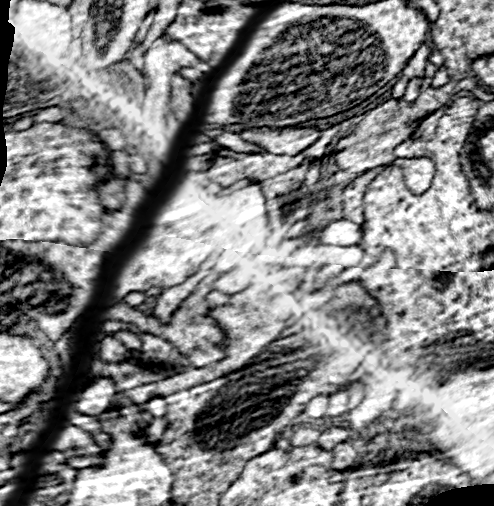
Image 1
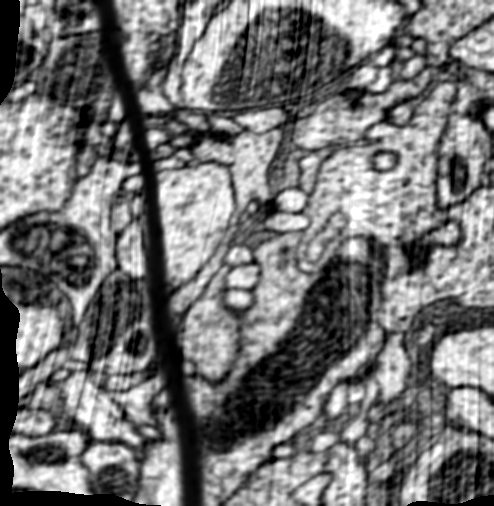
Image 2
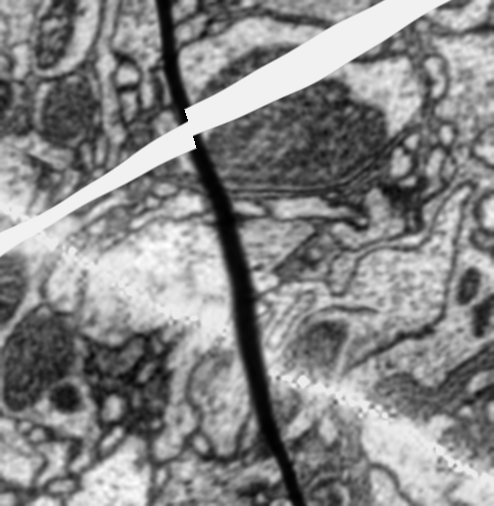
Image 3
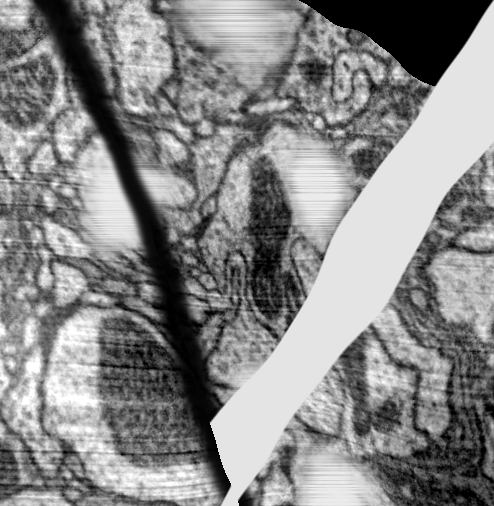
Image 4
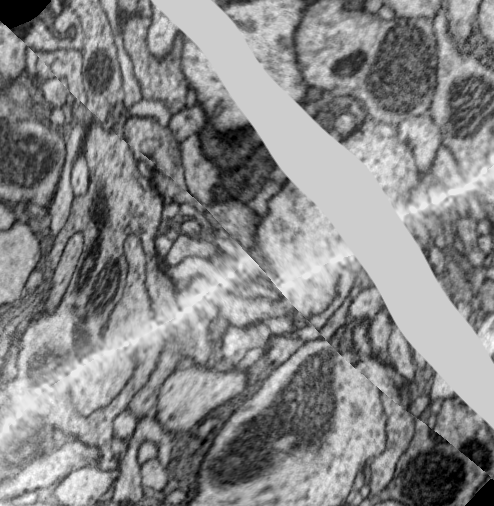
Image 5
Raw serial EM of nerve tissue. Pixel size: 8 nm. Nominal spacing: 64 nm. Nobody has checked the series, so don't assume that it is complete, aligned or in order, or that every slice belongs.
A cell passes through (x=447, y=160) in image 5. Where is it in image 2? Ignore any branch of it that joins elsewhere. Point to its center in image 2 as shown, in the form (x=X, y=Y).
(x=120, y=217)

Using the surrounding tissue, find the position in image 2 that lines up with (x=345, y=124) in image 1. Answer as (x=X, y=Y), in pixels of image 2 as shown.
(x=305, y=106)

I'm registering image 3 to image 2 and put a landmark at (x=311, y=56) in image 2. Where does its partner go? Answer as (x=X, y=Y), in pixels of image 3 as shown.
(x=354, y=131)

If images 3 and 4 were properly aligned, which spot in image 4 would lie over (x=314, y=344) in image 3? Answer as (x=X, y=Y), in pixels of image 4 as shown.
(x=263, y=281)

